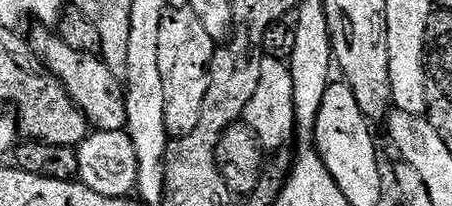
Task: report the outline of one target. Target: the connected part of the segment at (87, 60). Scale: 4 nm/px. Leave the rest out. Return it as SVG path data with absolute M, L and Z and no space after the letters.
M49 26L34 27L31 43L38 60L44 62L49 72L67 90L69 97L81 108L90 125L98 132L124 132L127 128L127 102L123 80L118 73L107 67L100 55L92 52L71 50L56 31Z

